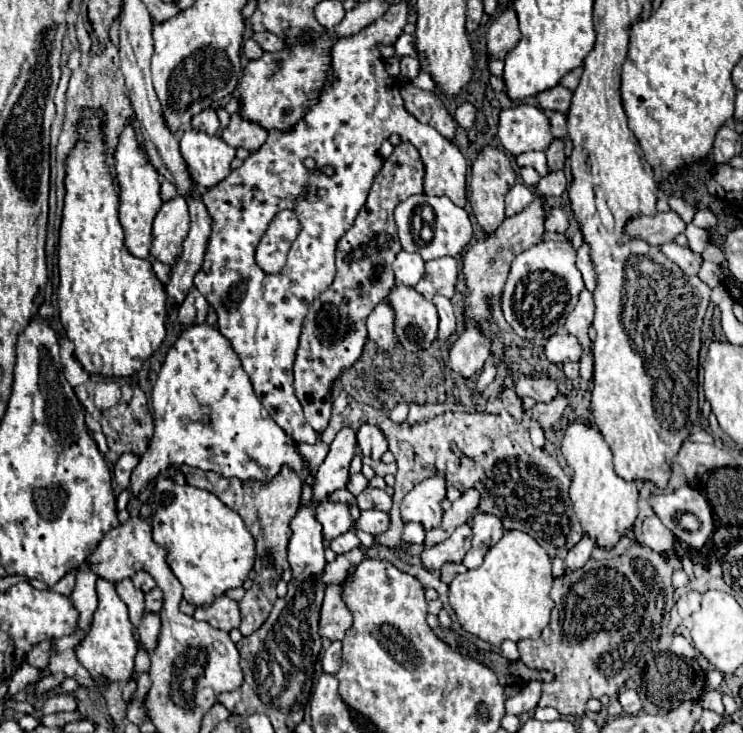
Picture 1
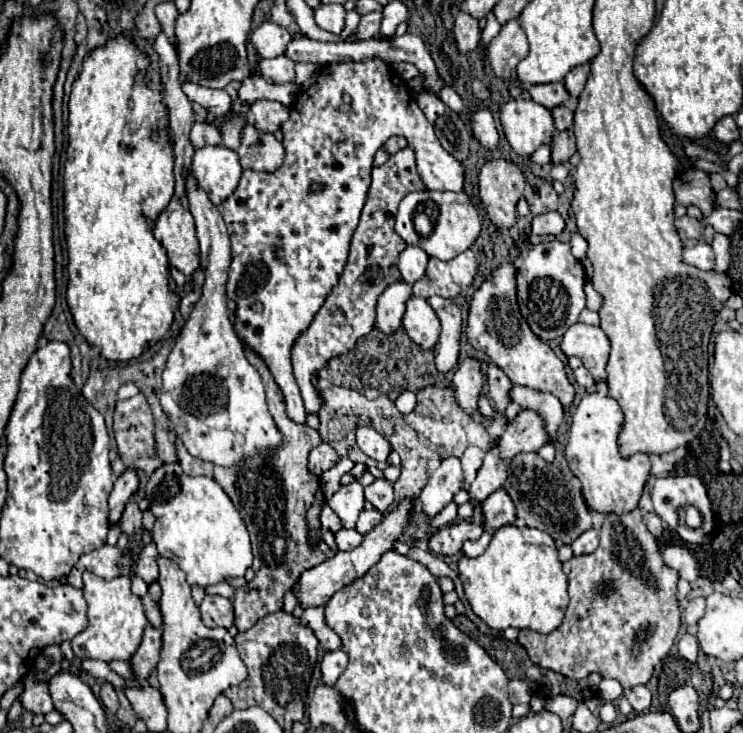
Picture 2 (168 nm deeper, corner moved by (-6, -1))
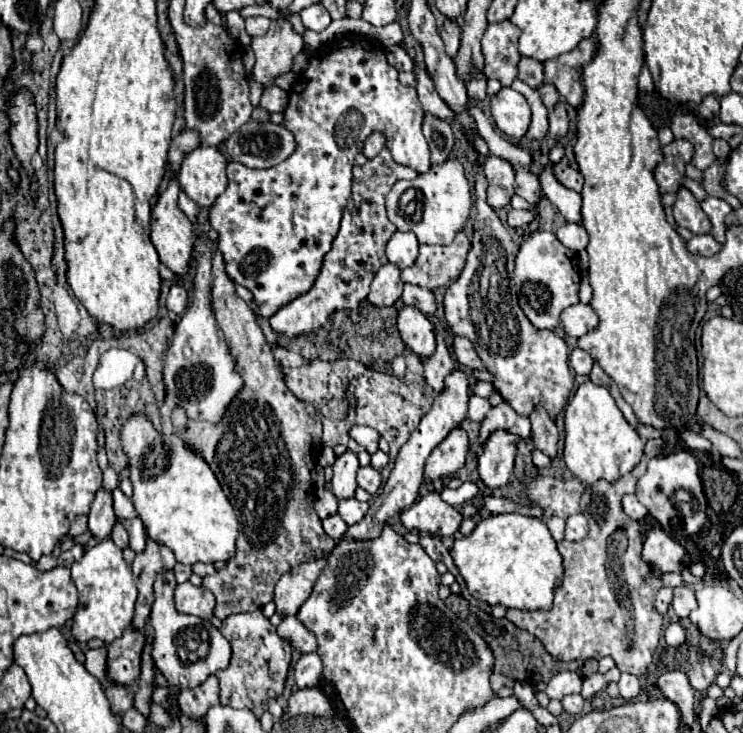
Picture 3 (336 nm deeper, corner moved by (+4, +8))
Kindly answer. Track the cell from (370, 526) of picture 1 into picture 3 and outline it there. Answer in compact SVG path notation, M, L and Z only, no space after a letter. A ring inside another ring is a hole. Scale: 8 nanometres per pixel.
M352 497L352 499L348 499L348 501L340 501L340 505L338 505L338 515L340 515L348 525L354 525L354 523L358 523L358 521L366 515L368 509L370 509L368 503L360 503L360 501L356 501L356 499Z

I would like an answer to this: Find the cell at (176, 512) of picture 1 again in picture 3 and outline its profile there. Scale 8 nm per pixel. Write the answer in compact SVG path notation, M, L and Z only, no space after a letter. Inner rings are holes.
M132 415L124 429L122 429L122 443L124 451L130 457L130 481L134 485L134 507L140 513L140 519L146 527L148 537L158 543L166 545L174 555L178 563L184 565L196 565L196 563L226 563L236 555L236 537L238 537L238 517L230 505L230 501L224 497L220 483L216 481L212 469L202 457L196 457L180 437L170 435L164 437L158 433L152 423L142 415Z

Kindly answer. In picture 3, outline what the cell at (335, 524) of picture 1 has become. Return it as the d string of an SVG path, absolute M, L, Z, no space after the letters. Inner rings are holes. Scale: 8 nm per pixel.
M346 451L336 459L332 465L332 493L336 499L350 499L356 491L356 471L358 471L358 457L352 451Z

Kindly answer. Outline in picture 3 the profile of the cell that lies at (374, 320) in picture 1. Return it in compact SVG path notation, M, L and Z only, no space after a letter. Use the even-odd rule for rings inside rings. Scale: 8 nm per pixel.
M386 263L378 269L372 281L368 301L376 307L392 307L402 297L402 287L404 283L400 281L400 269L392 263Z

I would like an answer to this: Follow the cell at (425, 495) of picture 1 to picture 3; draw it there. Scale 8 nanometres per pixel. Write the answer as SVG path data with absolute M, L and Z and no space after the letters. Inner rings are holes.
M456 427L428 457L424 467L424 479L428 483L434 483L438 479L452 477L456 471L460 471L460 467L464 467L466 453L468 437L460 427Z

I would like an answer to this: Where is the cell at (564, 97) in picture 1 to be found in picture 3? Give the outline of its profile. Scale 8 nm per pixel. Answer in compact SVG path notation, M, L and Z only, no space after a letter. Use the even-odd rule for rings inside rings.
M524 57L518 65L518 79L532 89L538 89L544 83L544 65L540 65L540 61L528 61Z

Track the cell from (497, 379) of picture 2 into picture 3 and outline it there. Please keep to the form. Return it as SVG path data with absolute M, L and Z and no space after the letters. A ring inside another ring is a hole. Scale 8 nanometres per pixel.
M454 337L454 351L456 351L456 359L458 363L470 367L470 369L484 369L482 359L478 357L472 341L468 341L466 337Z

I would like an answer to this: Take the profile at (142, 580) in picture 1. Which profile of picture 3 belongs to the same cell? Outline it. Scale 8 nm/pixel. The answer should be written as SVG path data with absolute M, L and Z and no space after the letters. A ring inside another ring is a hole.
M134 517L134 519L122 521L122 525L126 527L126 531L130 535L130 549L134 553L142 553L146 549L146 529L144 529L142 521L138 517Z

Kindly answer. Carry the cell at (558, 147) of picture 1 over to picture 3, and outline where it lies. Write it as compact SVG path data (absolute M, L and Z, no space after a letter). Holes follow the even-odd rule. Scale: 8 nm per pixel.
M558 103L556 109L552 109L548 113L548 121L550 121L550 131L548 135L552 139L562 139L566 133L568 133L568 127L570 127L570 119L568 119L568 111L566 111L566 105L564 103Z

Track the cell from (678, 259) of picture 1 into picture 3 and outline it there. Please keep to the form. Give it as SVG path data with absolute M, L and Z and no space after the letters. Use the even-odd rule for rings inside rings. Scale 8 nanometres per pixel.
M692 235L692 239L686 243L686 249L702 257L712 257L720 251L720 245L714 241L712 235Z

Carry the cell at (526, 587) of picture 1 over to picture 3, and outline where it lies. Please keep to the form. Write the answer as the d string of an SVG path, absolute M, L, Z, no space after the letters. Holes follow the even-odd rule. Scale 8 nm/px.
M520 513L490 515L476 525L472 535L456 537L450 555L474 599L484 601L490 607L502 605L504 609L520 609L520 611L550 611L552 609L556 587L562 581L562 557L556 549L556 541L552 539L546 523L542 523L540 519L526 517Z

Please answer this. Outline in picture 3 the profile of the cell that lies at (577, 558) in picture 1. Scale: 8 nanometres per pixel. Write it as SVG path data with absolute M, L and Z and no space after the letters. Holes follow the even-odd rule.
M572 515L566 519L566 539L580 541L588 535L588 523L584 515Z

